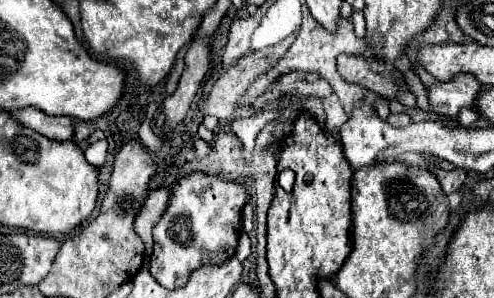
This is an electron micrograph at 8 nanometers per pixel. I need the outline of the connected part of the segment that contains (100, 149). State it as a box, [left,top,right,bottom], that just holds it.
[85,140,109,168]

